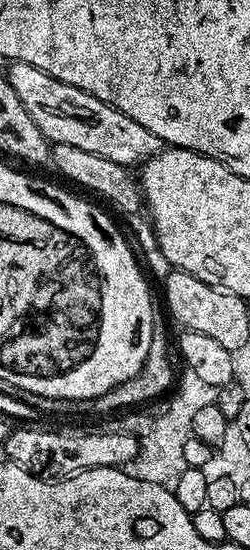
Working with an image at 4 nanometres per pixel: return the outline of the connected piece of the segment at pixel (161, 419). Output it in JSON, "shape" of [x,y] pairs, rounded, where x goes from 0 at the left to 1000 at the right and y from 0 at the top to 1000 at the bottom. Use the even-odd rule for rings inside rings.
{"shape":[[[732,669],[720,675],[696,713],[664,729],[664,735],[672,733],[664,745],[624,755],[624,784],[596,789],[592,795],[560,798],[544,829],[500,849],[504,860],[592,878],[672,884],[704,878],[736,855],[720,822],[728,807],[764,793],[768,760],[800,744],[864,736],[872,707],[868,702],[800,689],[764,671]]]}

